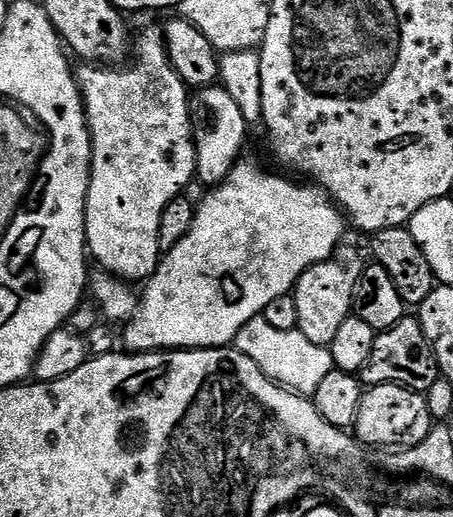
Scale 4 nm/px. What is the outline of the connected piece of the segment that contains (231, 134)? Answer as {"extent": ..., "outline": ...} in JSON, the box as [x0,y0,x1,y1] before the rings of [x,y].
{"extent":[189,87,249,187],"outline":[[[222,87],[200,89],[190,98],[189,121],[195,135],[195,175],[198,184],[214,187],[233,171],[235,164],[244,156],[243,144],[247,141],[249,128],[237,99]]]}

